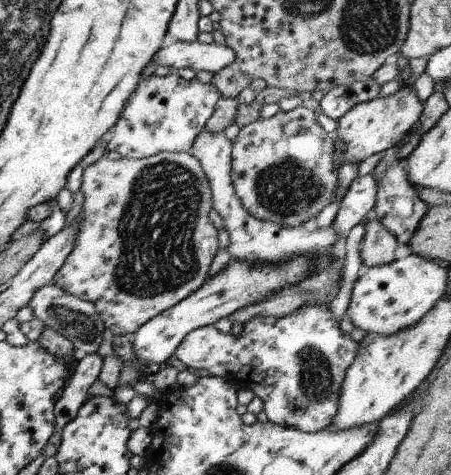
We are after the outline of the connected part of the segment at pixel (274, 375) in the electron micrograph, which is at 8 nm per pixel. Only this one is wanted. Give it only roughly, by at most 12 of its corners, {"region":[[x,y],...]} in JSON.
{"region":[[328,305],[190,331],[182,367],[244,378],[275,425],[327,428],[358,344]]}

